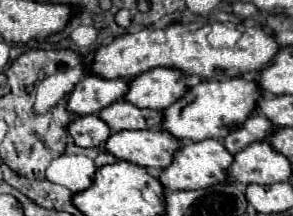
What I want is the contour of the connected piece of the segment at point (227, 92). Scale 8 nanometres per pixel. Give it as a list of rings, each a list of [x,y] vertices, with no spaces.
[[[242,78],[232,80],[204,80],[184,92],[172,106],[162,110],[160,130],[172,134],[178,140],[200,142],[204,138],[222,140],[236,124],[242,124],[256,108],[256,84]]]

